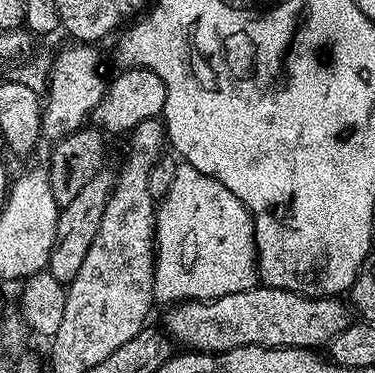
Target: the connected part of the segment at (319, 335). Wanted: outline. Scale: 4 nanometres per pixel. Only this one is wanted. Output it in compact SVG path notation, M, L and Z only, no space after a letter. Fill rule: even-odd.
M256 286L245 290L241 294L229 294L225 298L216 300L187 300L170 307L166 312L167 325L165 331L178 345L186 346L197 352L228 352L241 346L256 344L262 348L309 348L318 349L318 344L330 345L331 340L341 330L345 330L352 323L353 312L346 303L342 304L339 298L316 298L303 296L300 292L290 292L280 288L266 288Z

